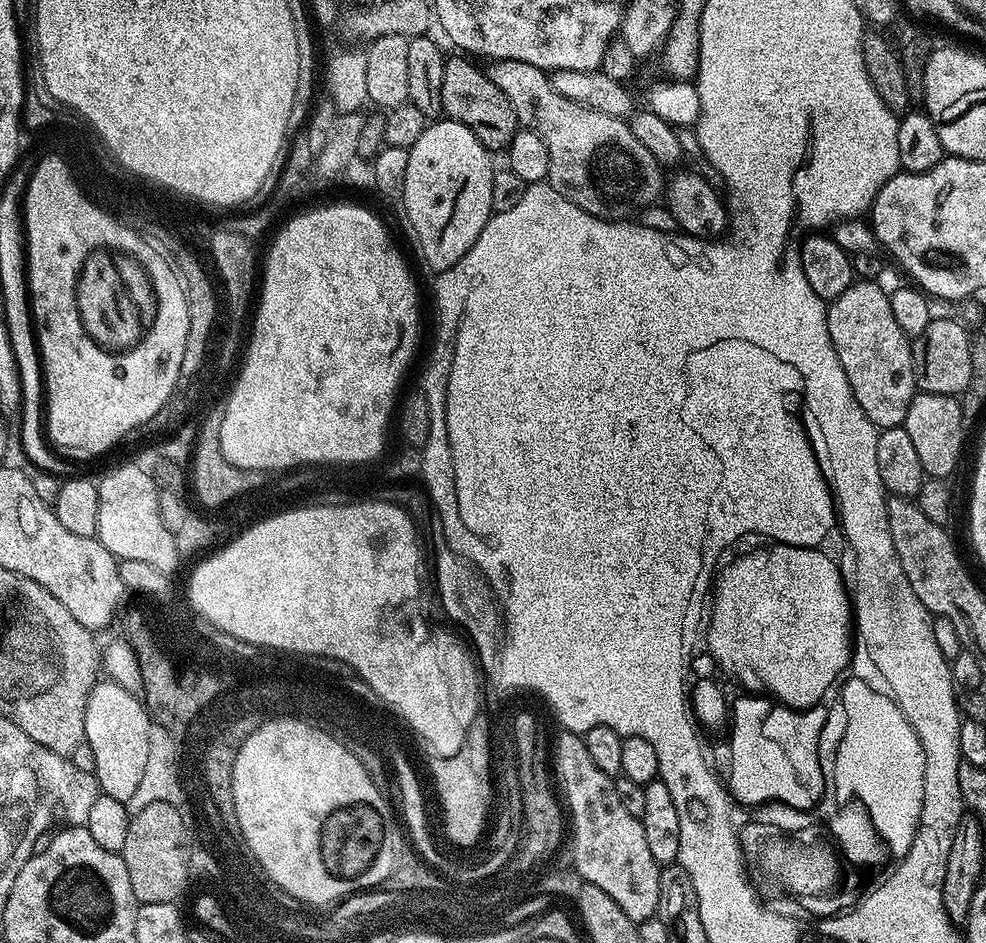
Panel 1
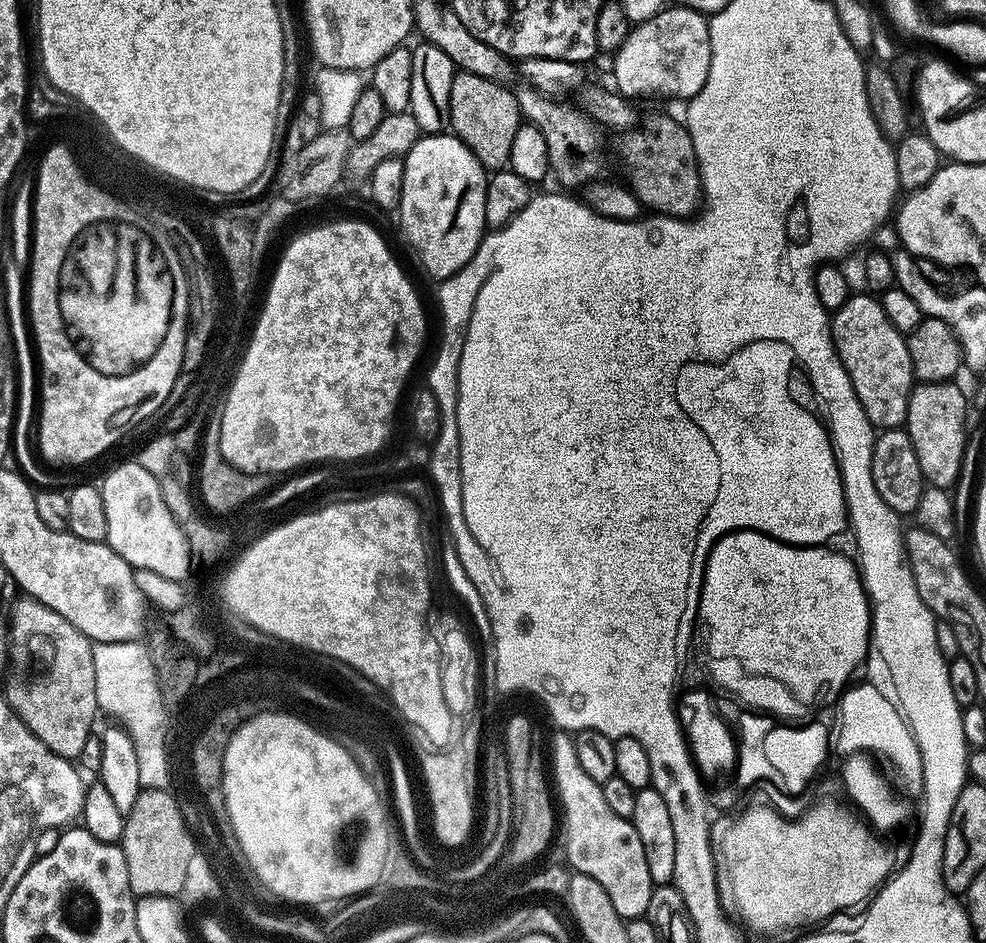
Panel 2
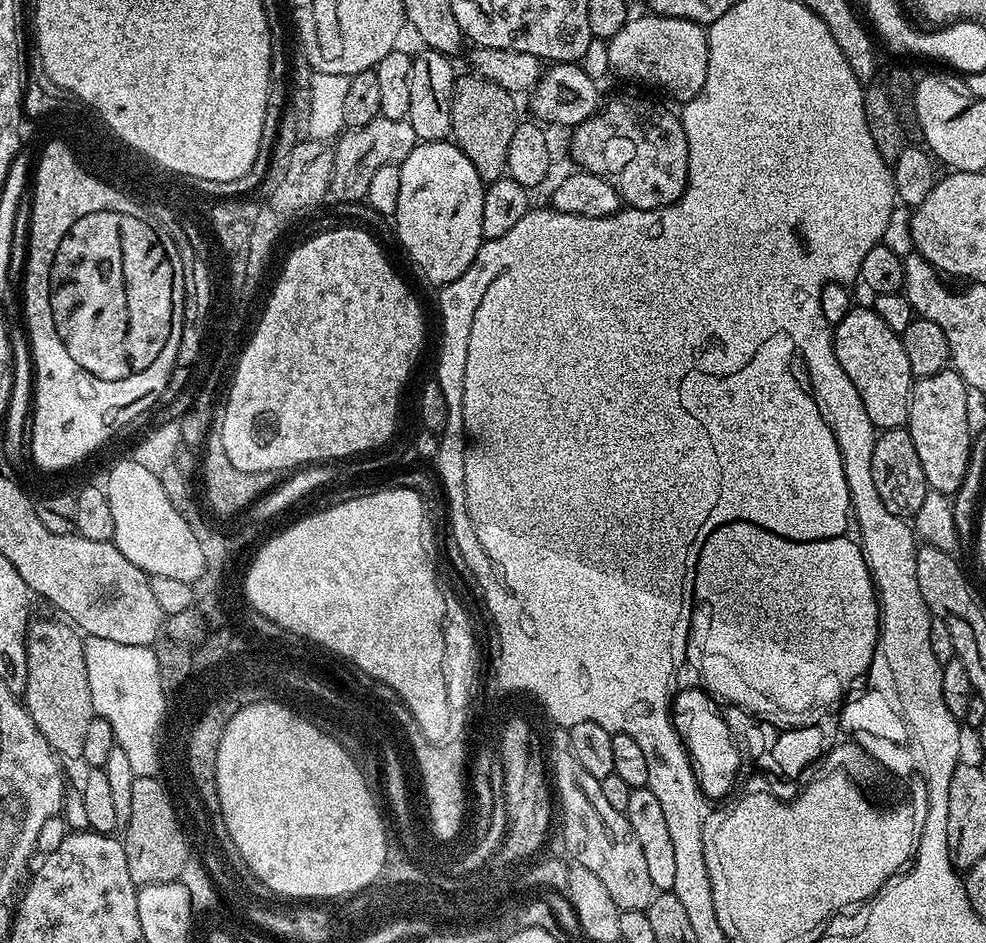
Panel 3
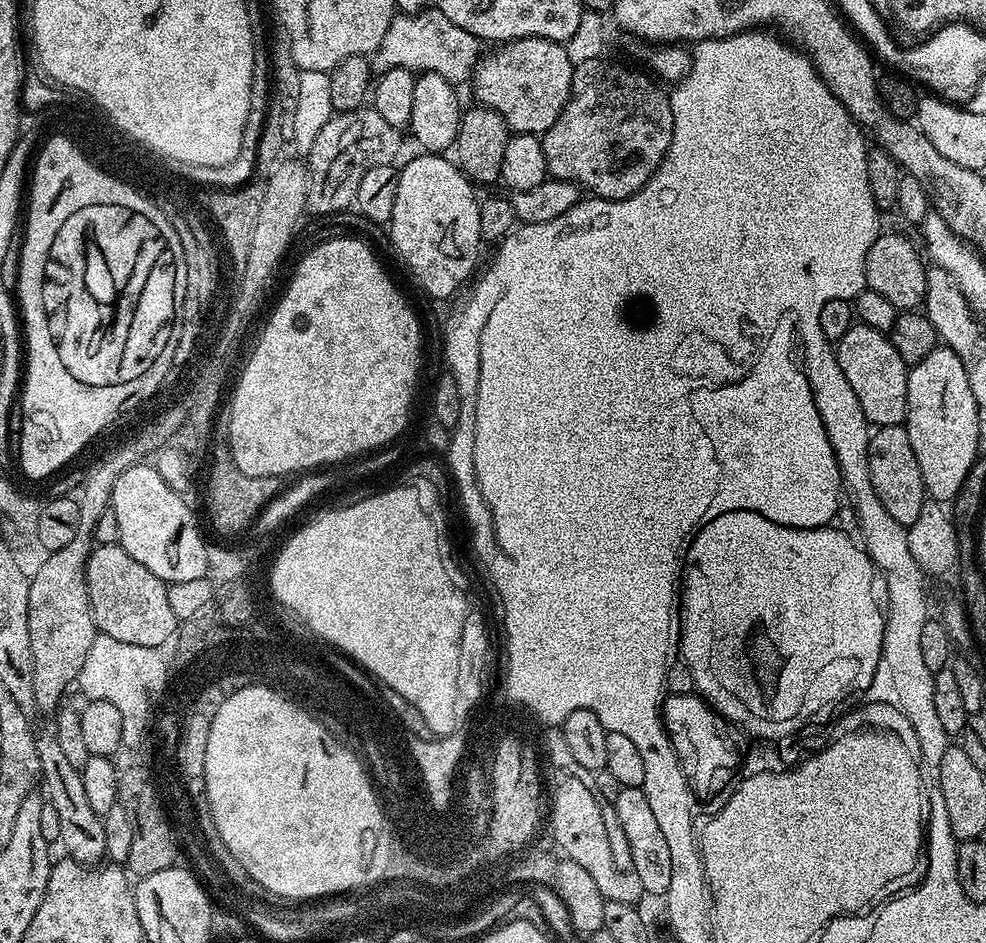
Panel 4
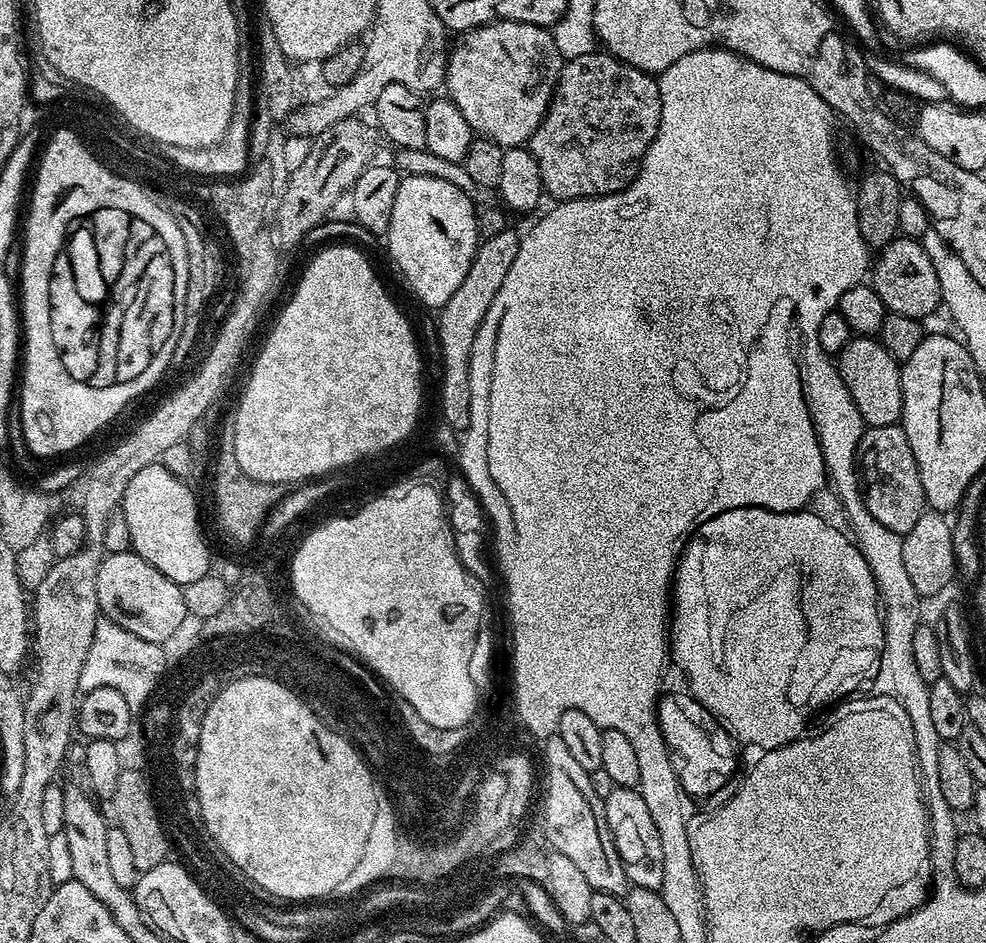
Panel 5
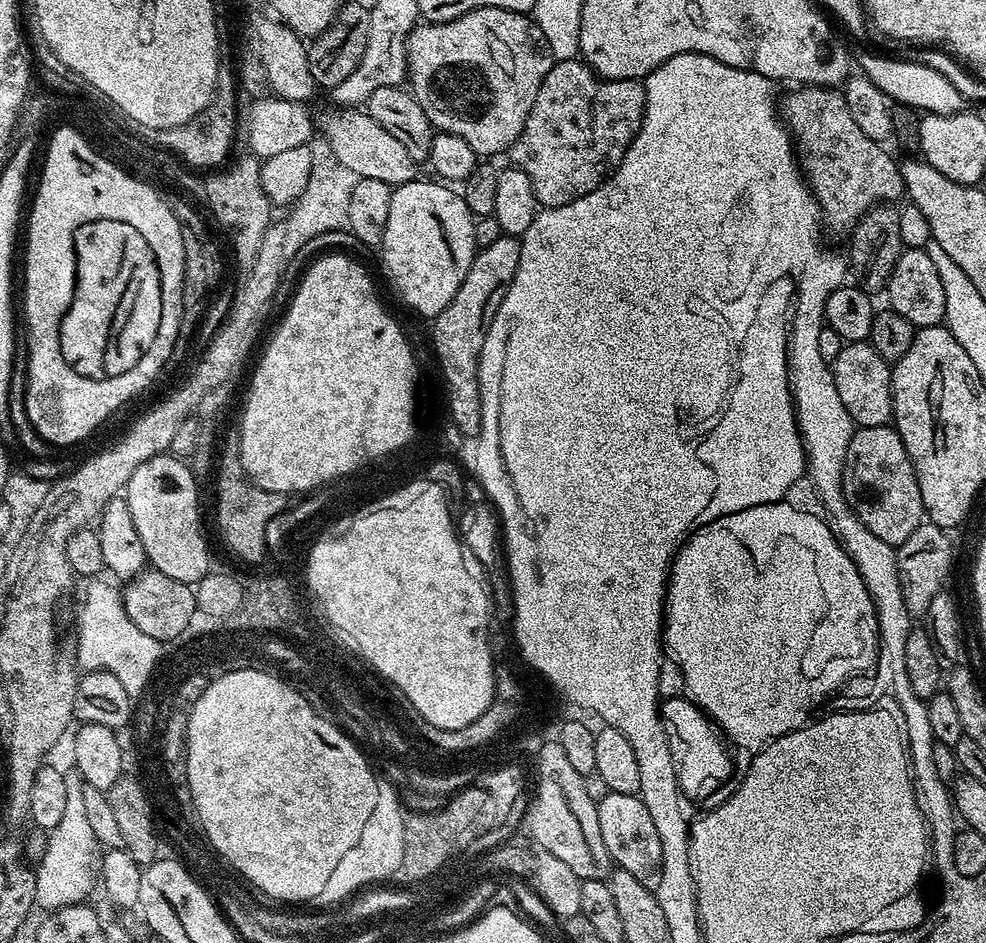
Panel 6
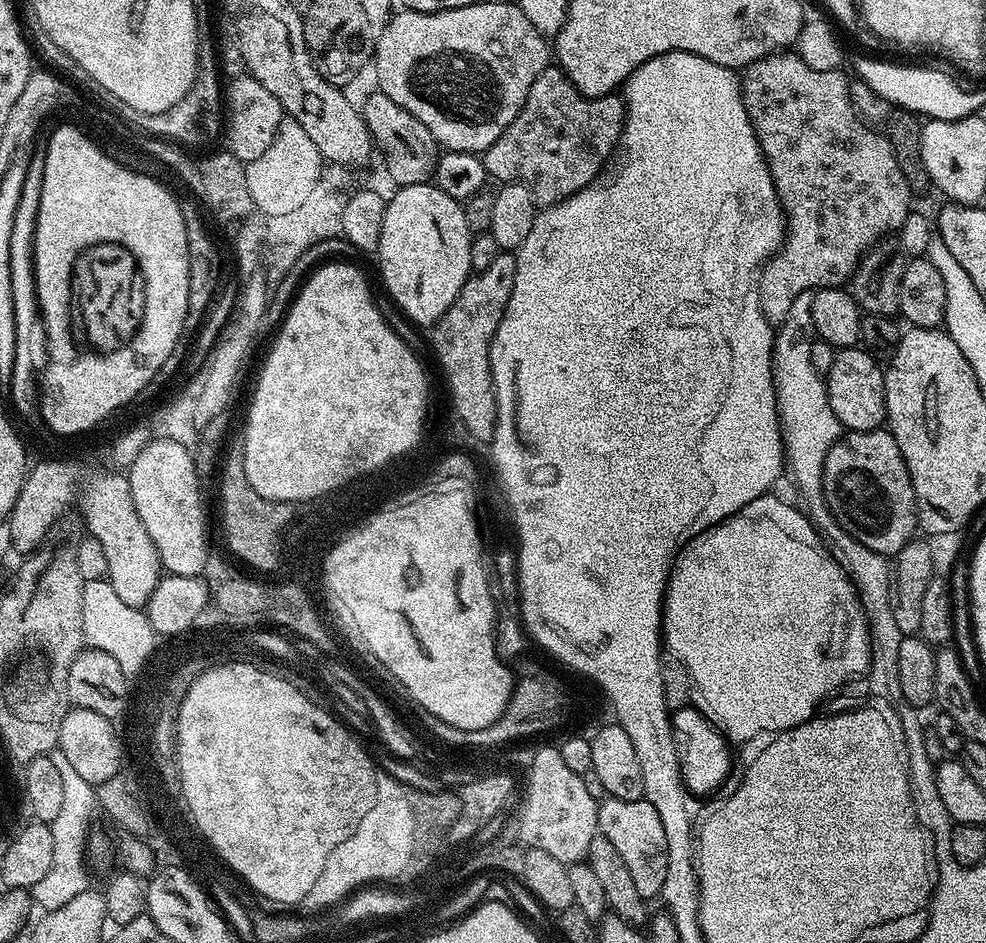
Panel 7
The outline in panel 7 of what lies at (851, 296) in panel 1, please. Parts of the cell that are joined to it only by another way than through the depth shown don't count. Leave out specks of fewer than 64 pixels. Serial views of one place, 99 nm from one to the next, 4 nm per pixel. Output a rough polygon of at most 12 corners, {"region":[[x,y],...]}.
{"region":[[863,347],[837,351],[826,374],[841,429],[886,420],[881,361]]}

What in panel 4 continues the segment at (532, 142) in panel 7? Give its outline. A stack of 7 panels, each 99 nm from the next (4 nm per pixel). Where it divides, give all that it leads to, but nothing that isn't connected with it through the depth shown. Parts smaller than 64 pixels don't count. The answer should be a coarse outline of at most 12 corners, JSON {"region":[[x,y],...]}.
{"region":[[606,59],[573,67],[543,132],[551,179],[602,200],[668,153],[672,97]]}

